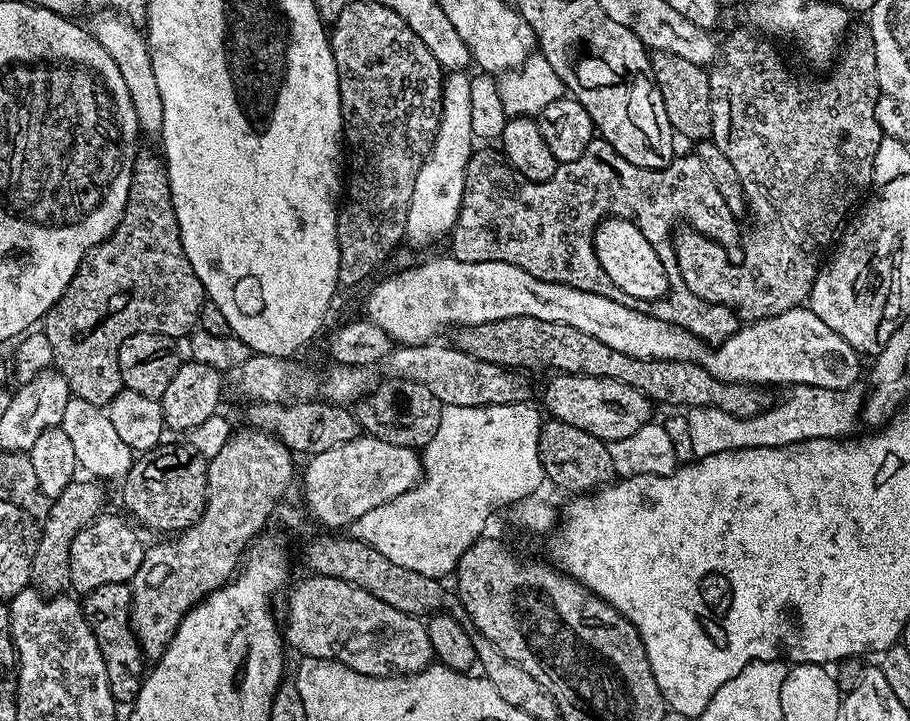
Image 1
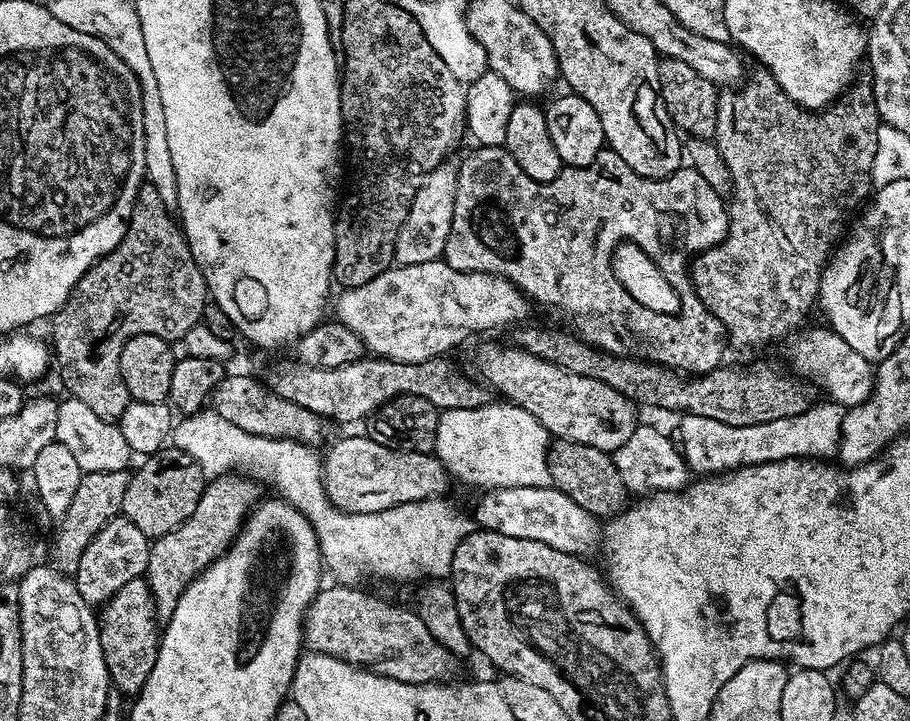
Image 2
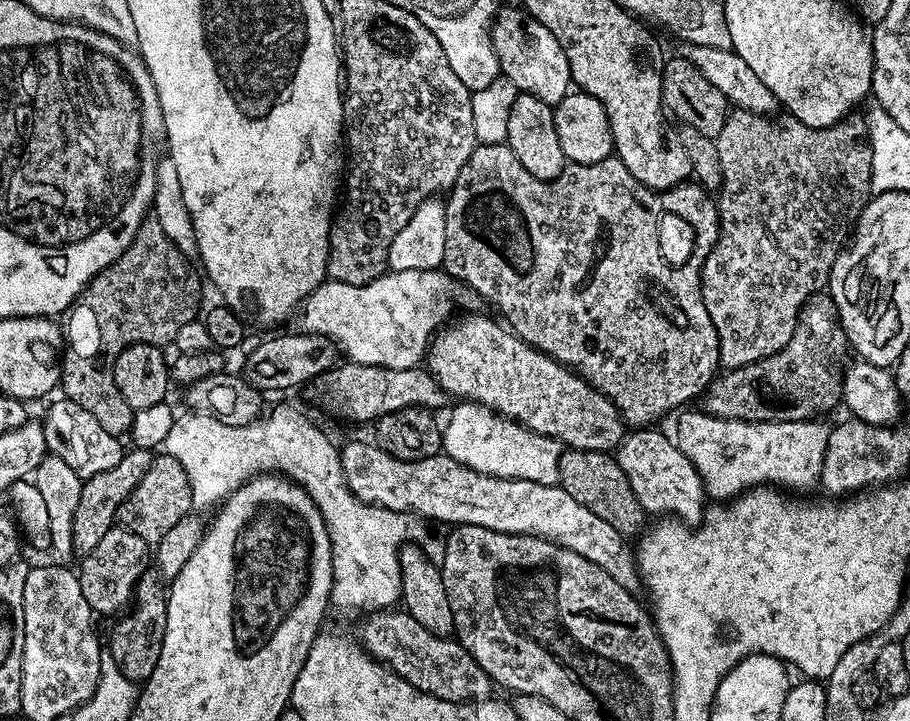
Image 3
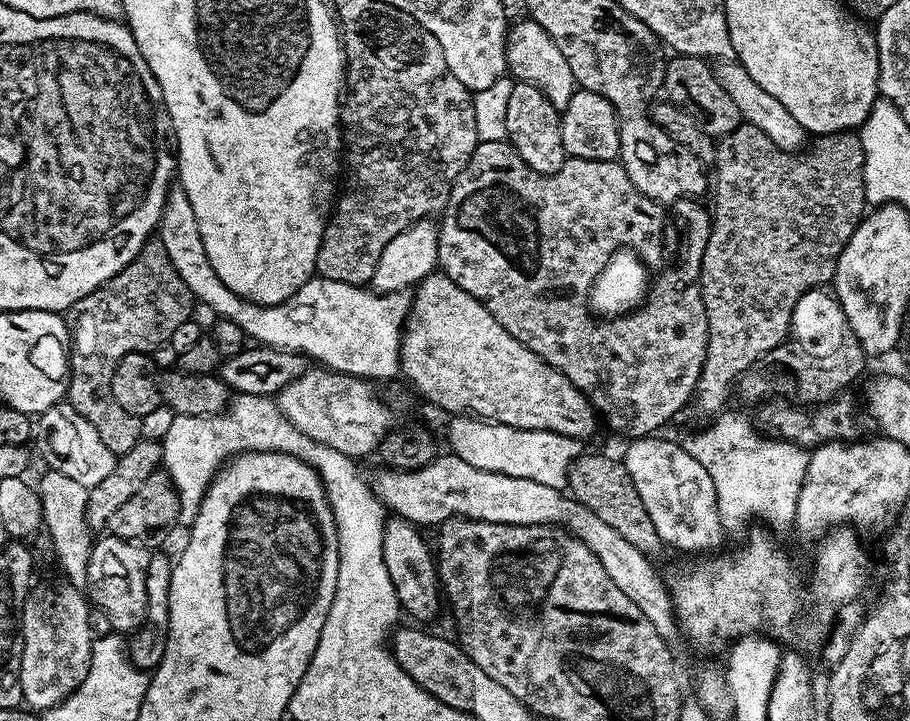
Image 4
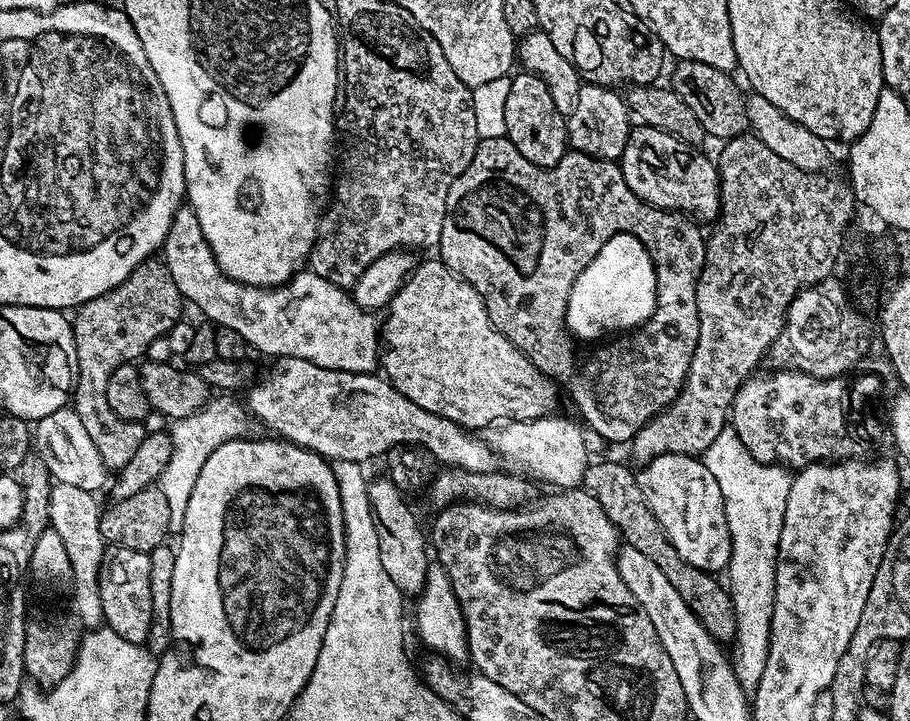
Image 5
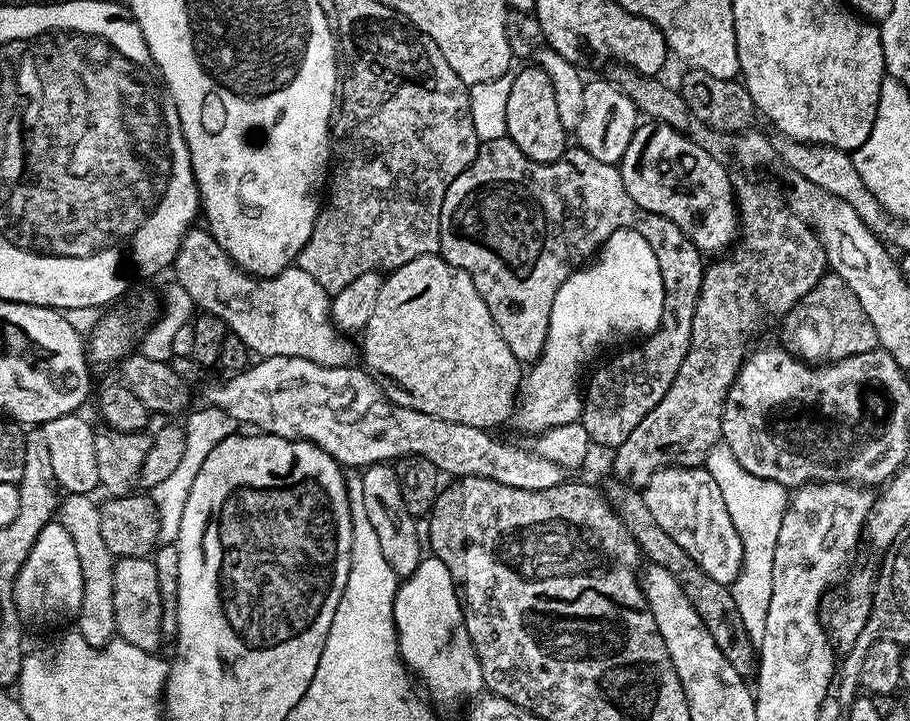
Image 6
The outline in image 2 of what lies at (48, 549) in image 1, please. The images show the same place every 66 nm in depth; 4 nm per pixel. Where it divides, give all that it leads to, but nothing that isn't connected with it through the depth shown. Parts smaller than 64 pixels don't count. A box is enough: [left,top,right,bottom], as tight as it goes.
[51,472,130,576]

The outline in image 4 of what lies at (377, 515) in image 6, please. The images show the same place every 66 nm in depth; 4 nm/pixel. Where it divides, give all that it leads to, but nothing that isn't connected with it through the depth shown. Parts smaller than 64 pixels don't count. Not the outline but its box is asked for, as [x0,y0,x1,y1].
[382,518,442,621]

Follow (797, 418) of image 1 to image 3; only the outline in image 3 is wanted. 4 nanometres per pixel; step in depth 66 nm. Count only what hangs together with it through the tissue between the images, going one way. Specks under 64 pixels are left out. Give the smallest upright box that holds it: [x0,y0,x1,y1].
[674,410,830,501]

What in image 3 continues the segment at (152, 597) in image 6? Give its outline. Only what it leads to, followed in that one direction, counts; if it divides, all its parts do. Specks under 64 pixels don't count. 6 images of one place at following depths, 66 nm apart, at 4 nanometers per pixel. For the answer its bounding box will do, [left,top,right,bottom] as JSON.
[78,526,146,617]

